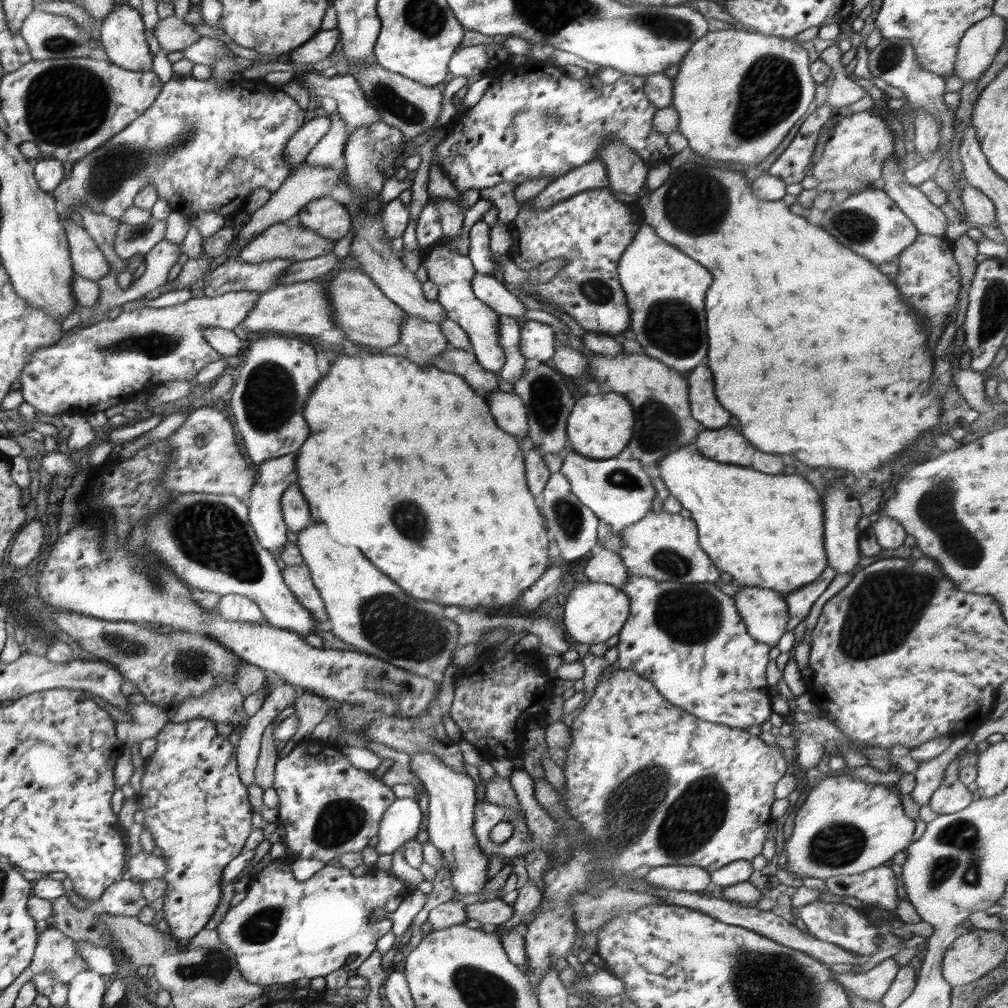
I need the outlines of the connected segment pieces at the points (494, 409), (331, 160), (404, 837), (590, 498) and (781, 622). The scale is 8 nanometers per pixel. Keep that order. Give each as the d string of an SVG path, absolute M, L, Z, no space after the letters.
M499 389L483 394L498 428L516 438L518 445L522 445L523 439L529 436L527 412L522 399L514 392Z
M338 111L327 114L331 120L330 129L320 138L312 151L308 153L305 163L310 165L330 165L338 164L342 161L344 148L347 140L350 138L350 132Z
M410 797L394 799L380 819L375 850L379 856L392 855L404 842L416 839L416 834L421 830L422 812L420 809L416 799Z
M571 450L564 458L559 472L568 478L571 492L580 500L580 503L606 524L610 524L613 532L620 533L626 526L642 520L653 510L656 490L637 459L619 460L613 457L594 460Z
M742 586L732 597L748 634L768 645L777 644L790 620L785 597L760 586Z

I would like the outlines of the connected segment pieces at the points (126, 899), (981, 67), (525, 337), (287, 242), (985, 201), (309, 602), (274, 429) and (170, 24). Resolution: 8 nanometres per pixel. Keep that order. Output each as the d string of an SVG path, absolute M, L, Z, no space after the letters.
M120 879L110 885L94 903L95 909L106 911L107 914L132 917L137 917L146 905L148 902L142 895L141 882L134 879Z
M992 14L970 27L958 45L954 74L970 85L982 78L1006 38L1004 18Z
M524 320L520 332L520 351L530 363L541 363L554 356L558 341L556 327L546 323Z
M284 222L268 226L252 242L248 242L238 258L248 262L262 262L274 257L308 260L332 253L335 242L321 238L301 225L289 228Z
M967 184L960 196L963 202L963 214L966 215L964 226L994 226L996 223L996 209L994 203L986 194L976 190L973 185Z
M304 565L289 566L282 570L283 580L289 586L296 600L310 610L319 625L324 626L328 622L328 614L324 602L311 578L309 569Z
M268 336L268 338L250 341L242 357L245 359L244 366L232 390L229 406L232 408L236 426L244 437L242 440L246 443L248 459L253 465L260 465L266 460L298 451L302 442L308 438L308 426L302 418L302 406L310 394L310 388L318 382L320 372L316 366L314 348L310 344L304 344L298 338L288 338L288 336Z
M174 16L159 20L154 35L158 39L160 48L169 50L169 52L182 51L201 39L200 34L192 25Z

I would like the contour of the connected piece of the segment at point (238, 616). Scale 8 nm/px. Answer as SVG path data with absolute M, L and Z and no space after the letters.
M225 594L220 597L218 614L228 622L265 622L263 612L254 600L242 594Z

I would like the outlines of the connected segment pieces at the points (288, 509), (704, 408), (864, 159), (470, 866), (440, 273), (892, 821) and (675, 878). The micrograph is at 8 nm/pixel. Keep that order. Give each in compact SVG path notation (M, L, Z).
M297 483L288 486L282 494L280 505L288 532L298 534L312 521L308 502L298 489Z
M705 363L694 367L687 381L691 418L703 424L705 430L726 427L732 414L718 404L714 396L714 378Z
M868 110L852 115L831 116L821 131L827 142L821 159L814 165L812 176L817 182L834 180L842 176L866 174L871 184L878 185L882 176L884 162L894 154L896 138L894 132L884 121L884 116L876 115Z
M430 752L412 754L410 760L412 772L424 783L429 794L428 832L429 841L450 862L452 886L458 894L478 894L490 880L486 875L488 857L478 847L474 835L474 806L476 806L475 783L468 774L458 774L448 768L444 762L436 760Z
M432 244L421 250L421 264L426 269L428 281L434 281L438 285L437 301L446 309L446 316L459 324L468 335L473 353L478 363L487 371L494 371L498 374L504 361L506 361L504 351L498 343L500 338L499 312L491 306L484 304L472 292L472 278L476 274L469 255L462 256L456 250L450 250L445 244Z
M850 774L827 777L820 781L809 793L801 808L796 812L791 837L786 840L788 867L798 878L830 878L851 875L883 865L894 854L905 850L912 843L916 822L904 813L902 800L896 790L876 783L868 783L853 778Z
M666 865L652 867L644 879L652 887L698 892L708 886L711 874L707 868L696 865Z

